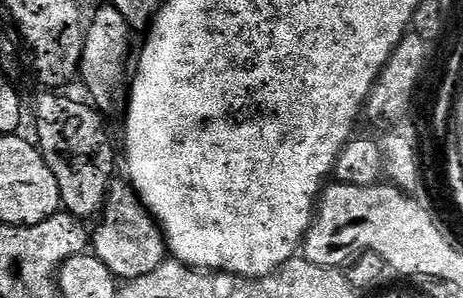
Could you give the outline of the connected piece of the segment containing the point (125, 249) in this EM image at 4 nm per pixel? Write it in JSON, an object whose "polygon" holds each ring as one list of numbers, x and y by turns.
{"polygon":[[115,182,106,197,106,205,102,208,99,225,92,231,92,253,114,274,119,281,129,281,145,277,161,267,168,259,166,239,158,222,151,217,149,211,138,197,129,182]]}

